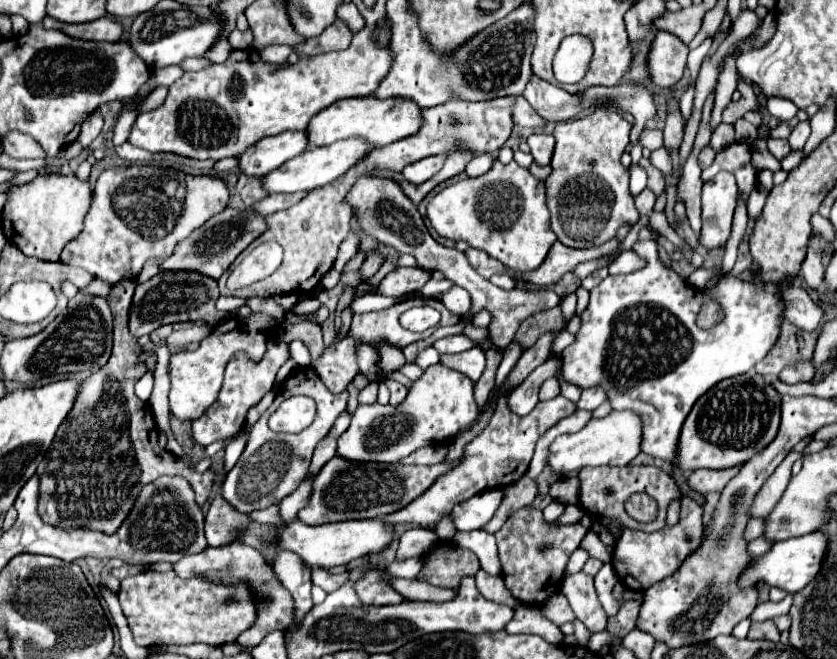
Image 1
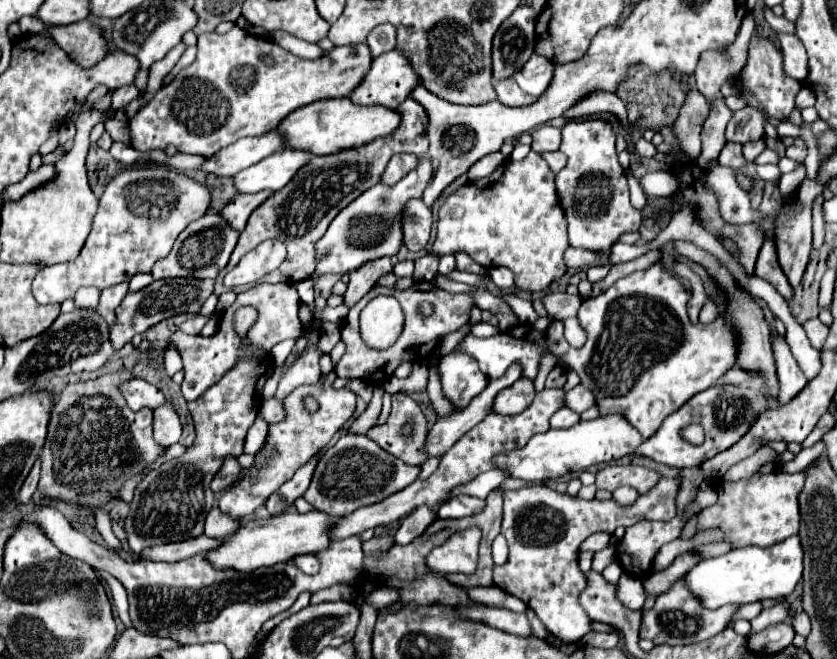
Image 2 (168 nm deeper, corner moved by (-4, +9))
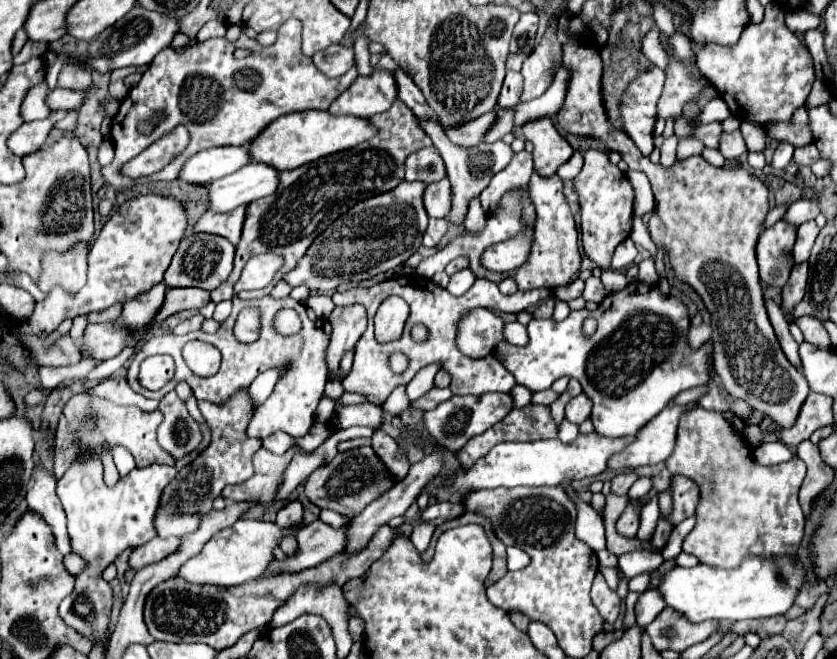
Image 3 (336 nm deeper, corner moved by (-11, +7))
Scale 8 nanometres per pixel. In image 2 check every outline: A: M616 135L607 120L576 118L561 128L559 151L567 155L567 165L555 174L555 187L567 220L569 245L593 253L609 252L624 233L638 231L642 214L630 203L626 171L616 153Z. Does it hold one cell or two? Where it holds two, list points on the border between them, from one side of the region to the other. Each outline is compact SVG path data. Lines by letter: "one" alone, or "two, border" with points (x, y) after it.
A: one

